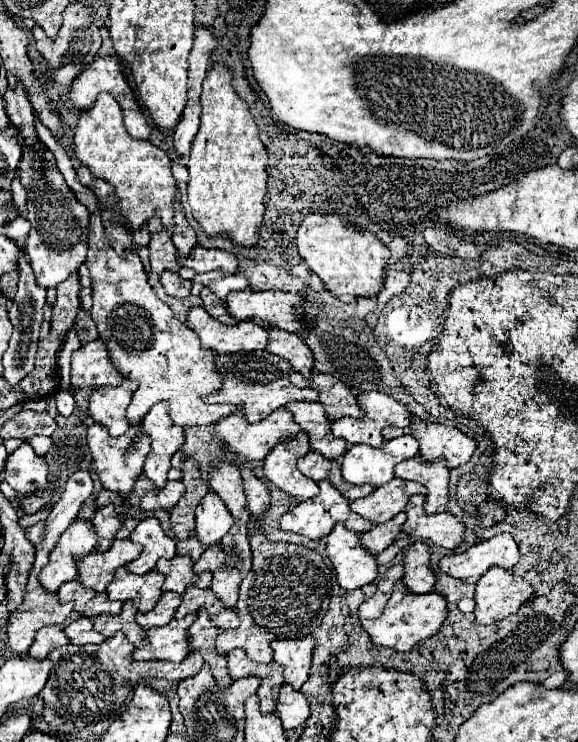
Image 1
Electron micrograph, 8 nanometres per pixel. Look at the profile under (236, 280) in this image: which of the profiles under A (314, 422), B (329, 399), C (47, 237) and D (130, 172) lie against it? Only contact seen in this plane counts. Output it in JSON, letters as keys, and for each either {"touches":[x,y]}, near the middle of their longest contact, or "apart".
{"A":"apart","B":"apart","C":"apart","D":"apart"}

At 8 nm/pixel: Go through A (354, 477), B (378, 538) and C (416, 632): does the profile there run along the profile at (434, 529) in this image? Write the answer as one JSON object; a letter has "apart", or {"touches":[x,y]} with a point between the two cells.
{"A":"apart","B":{"touches":[404,521]},"C":"apart"}

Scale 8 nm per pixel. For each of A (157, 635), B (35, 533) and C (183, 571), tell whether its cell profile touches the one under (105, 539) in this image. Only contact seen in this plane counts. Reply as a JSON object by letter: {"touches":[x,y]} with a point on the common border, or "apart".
{"A":"apart","B":"apart","C":"apart"}

